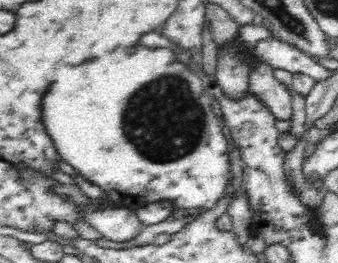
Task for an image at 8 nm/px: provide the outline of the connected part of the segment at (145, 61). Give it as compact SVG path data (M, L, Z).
M136 45L90 58L74 68L72 78L50 84L40 100L40 122L52 138L56 154L96 184L115 207L137 211L166 201L174 210L214 209L230 184L231 141L222 132L217 102L207 93L208 82L194 65L192 60L182 62L166 46Z

